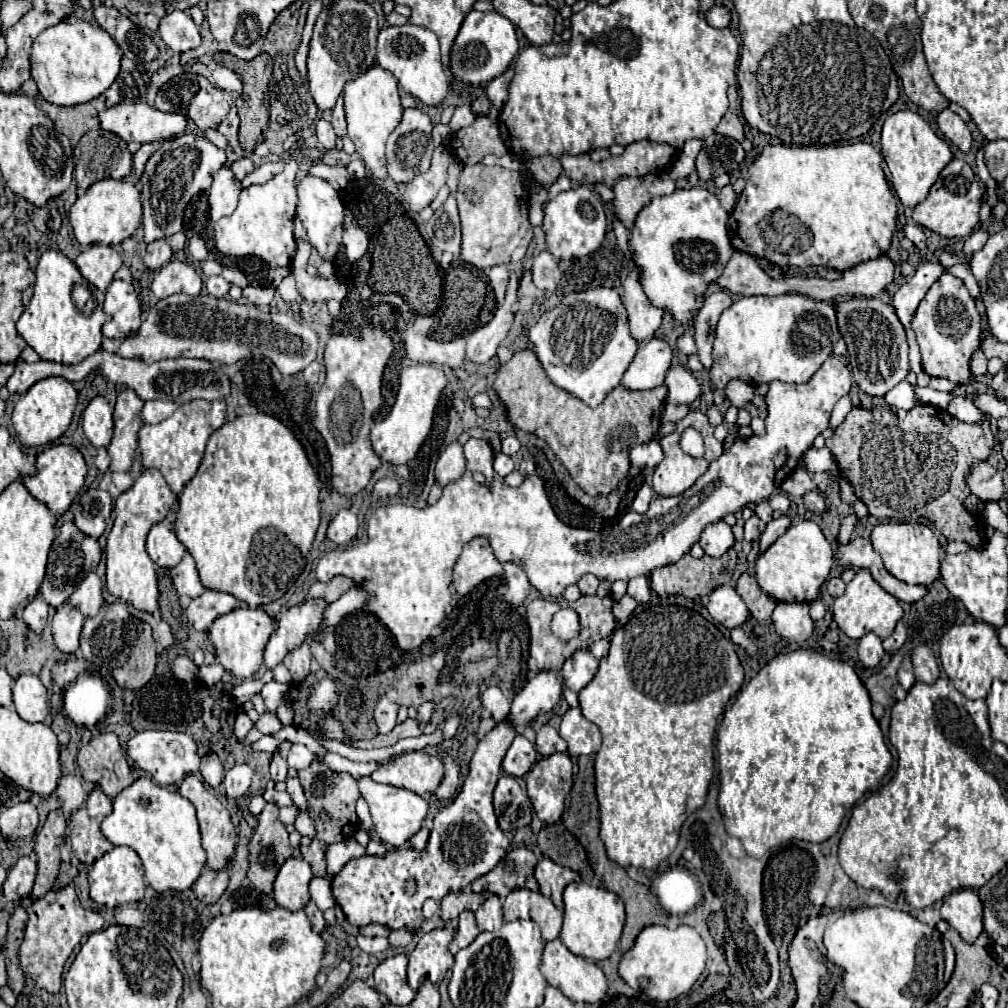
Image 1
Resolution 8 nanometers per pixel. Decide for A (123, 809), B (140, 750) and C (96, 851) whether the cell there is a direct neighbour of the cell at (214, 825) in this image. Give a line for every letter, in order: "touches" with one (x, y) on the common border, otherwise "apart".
A: touches (197, 822)
B: touches (186, 776)
C: apart

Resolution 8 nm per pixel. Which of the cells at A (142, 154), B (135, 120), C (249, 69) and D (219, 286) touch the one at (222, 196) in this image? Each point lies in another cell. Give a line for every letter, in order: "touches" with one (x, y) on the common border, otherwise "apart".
A: apart
B: apart
C: apart
D: apart

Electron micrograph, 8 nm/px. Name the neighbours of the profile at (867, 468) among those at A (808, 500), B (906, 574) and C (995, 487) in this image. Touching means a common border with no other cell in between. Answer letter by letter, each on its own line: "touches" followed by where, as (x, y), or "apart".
A: apart
B: touches (908, 522)
C: touches (968, 472)

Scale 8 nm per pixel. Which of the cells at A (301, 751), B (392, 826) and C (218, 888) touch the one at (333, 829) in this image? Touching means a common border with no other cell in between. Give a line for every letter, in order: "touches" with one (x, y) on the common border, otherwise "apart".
A: touches (306, 767)
B: touches (357, 787)
C: apart

